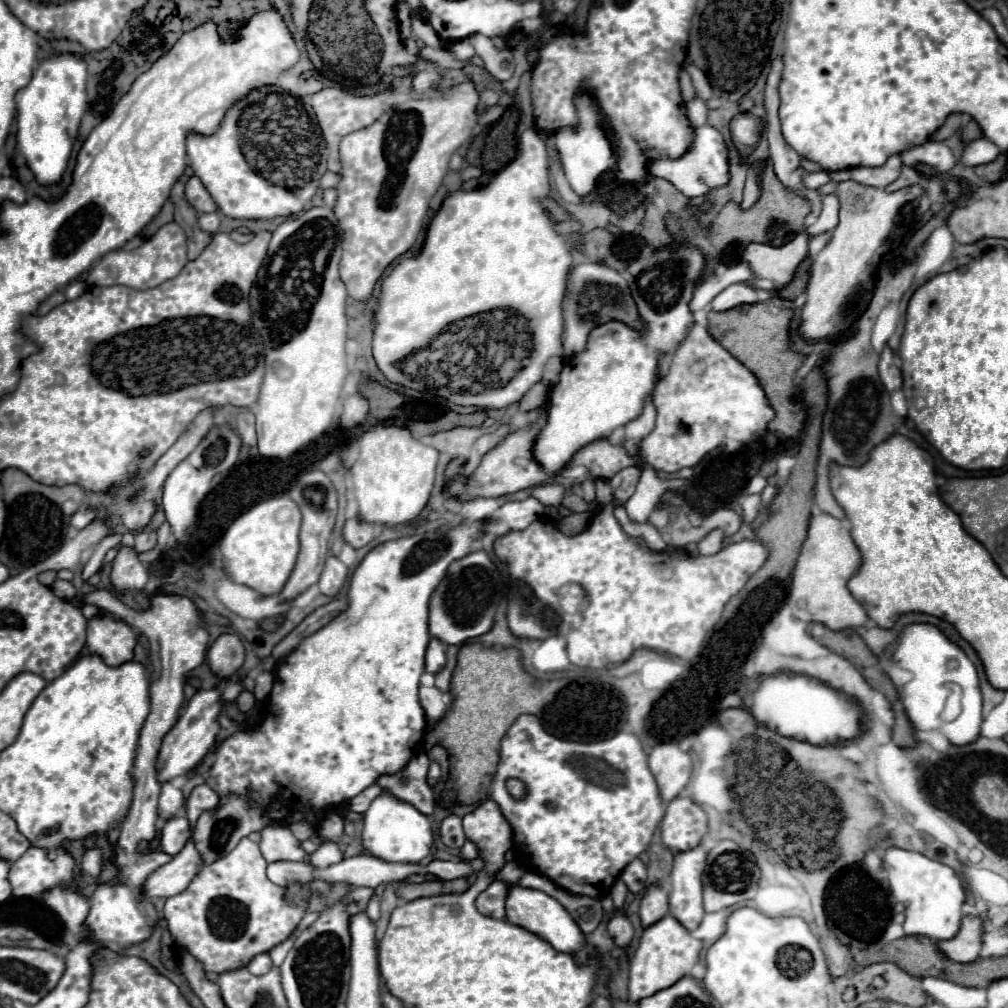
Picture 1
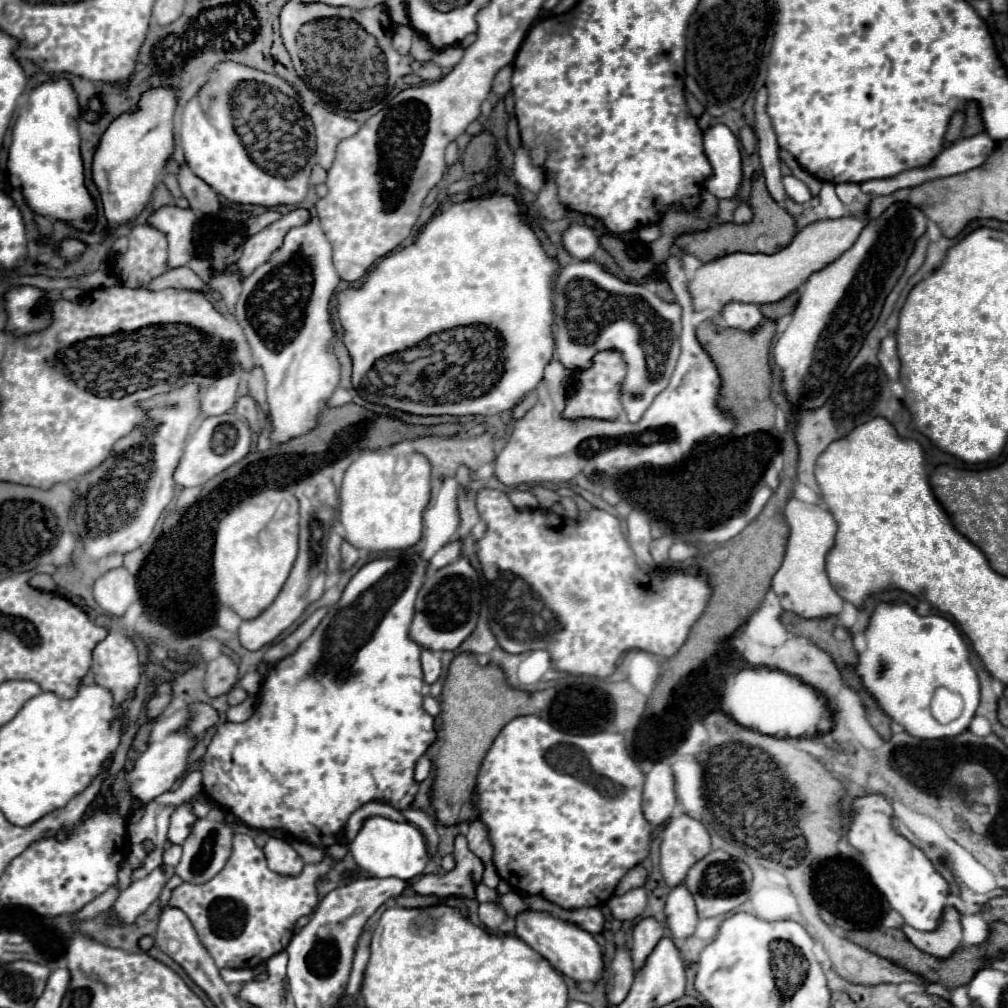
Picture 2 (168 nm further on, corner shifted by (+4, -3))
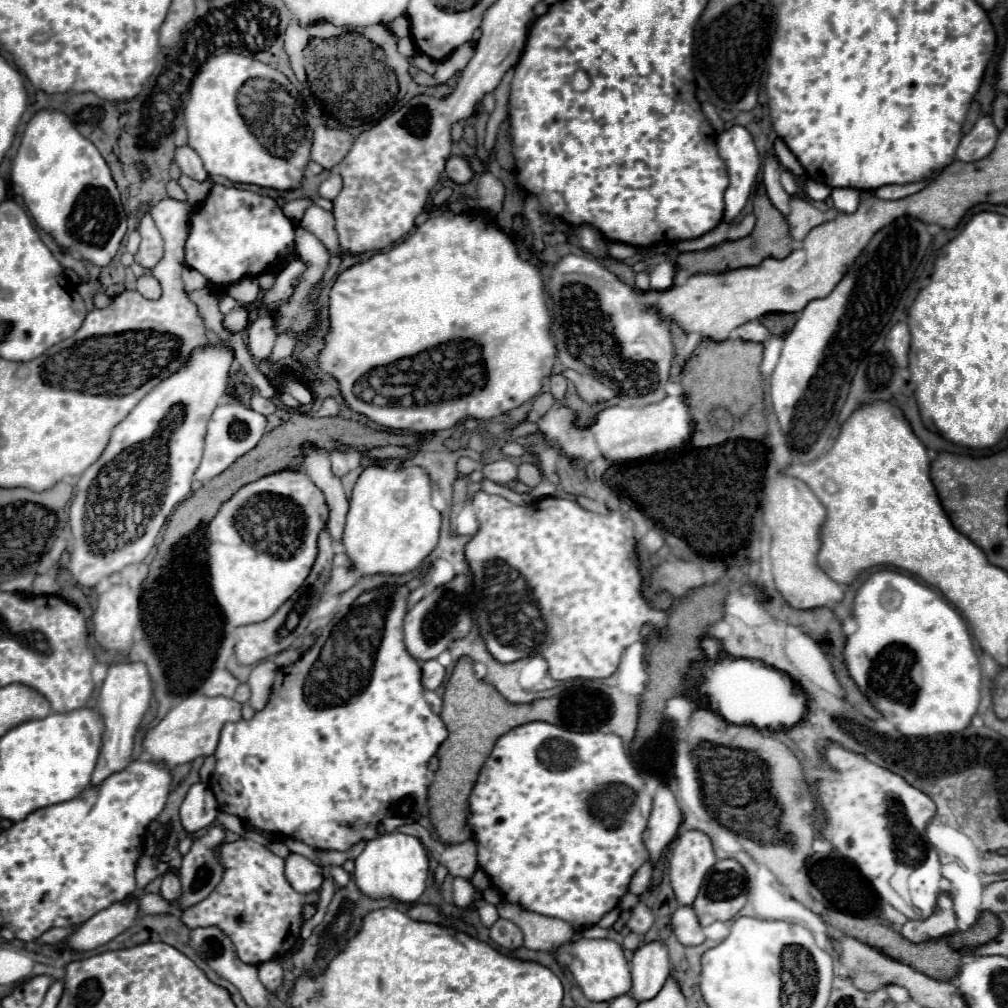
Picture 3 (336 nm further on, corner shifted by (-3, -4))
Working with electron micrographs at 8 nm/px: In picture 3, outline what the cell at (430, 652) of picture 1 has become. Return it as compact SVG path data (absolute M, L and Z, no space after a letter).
M437 659L421 663L421 681L427 691L435 691L445 679L445 669L437 663Z

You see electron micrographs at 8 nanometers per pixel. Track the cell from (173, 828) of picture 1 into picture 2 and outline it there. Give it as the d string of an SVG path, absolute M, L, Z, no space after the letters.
M182 804L176 808L176 812L170 818L170 830L168 830L168 842L170 844L184 844L184 840L188 838L192 824L194 824L196 816L190 812L188 804Z

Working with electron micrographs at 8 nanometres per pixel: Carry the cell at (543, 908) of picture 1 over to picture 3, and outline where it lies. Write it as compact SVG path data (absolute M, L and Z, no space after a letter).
M579 939L577 943L565 943L557 953L555 959L565 965L585 997L589 1001L611 1001L613 997L627 995L631 991L631 973L627 959L623 955L623 947L609 939Z

